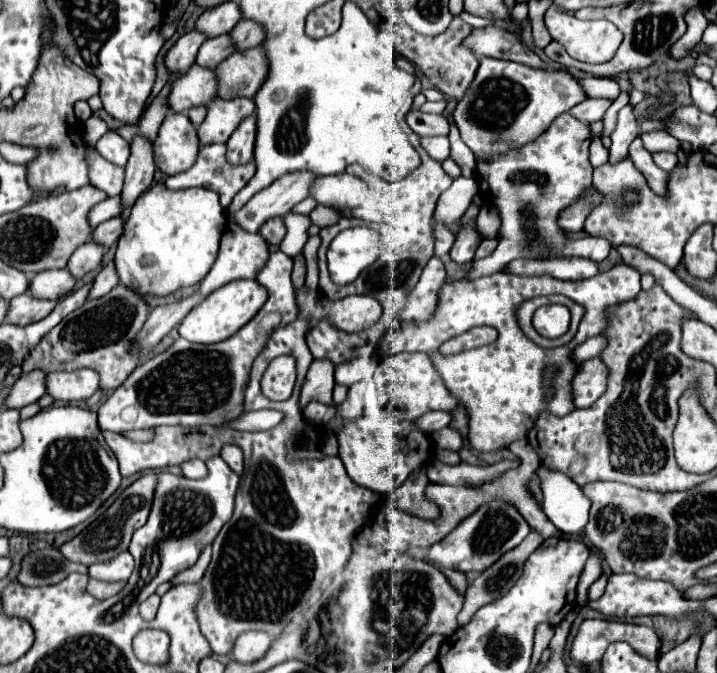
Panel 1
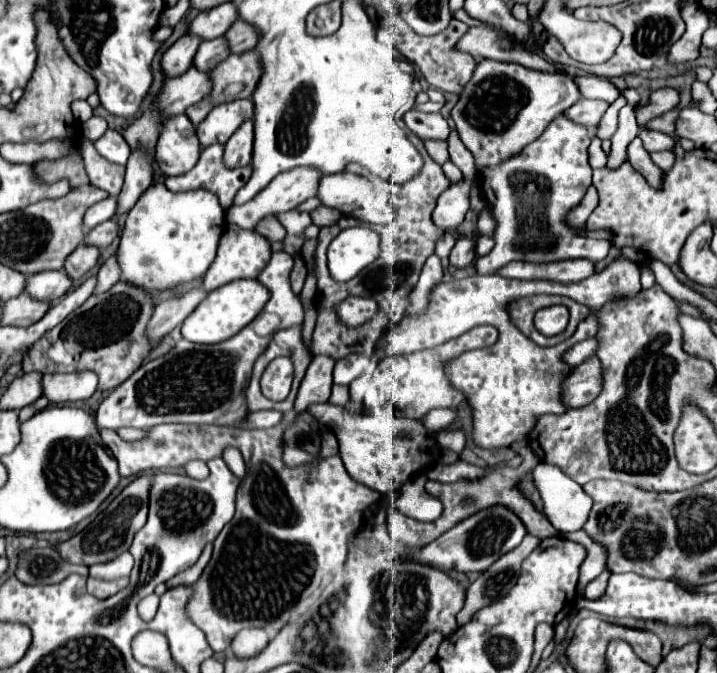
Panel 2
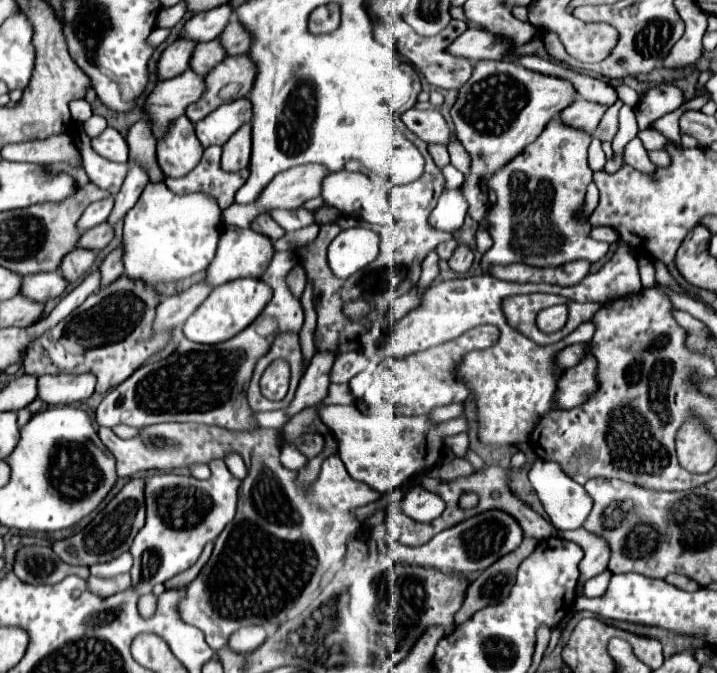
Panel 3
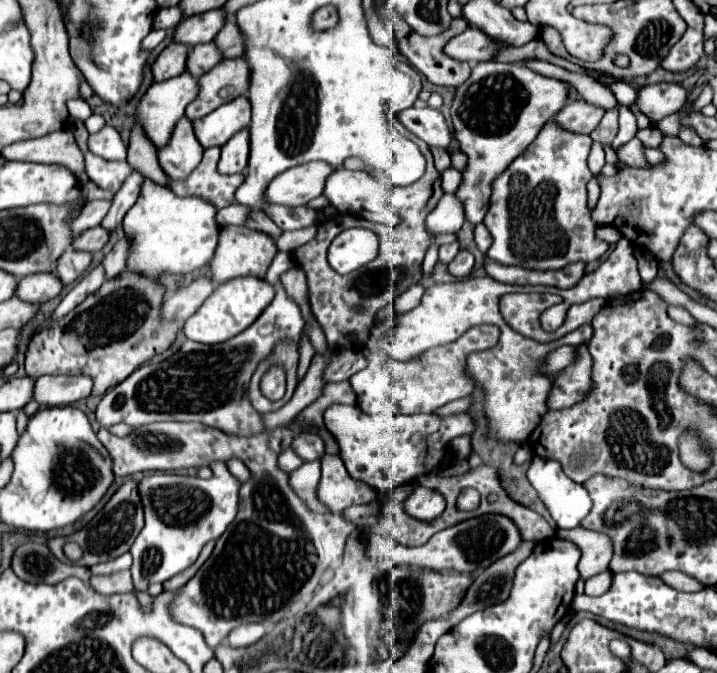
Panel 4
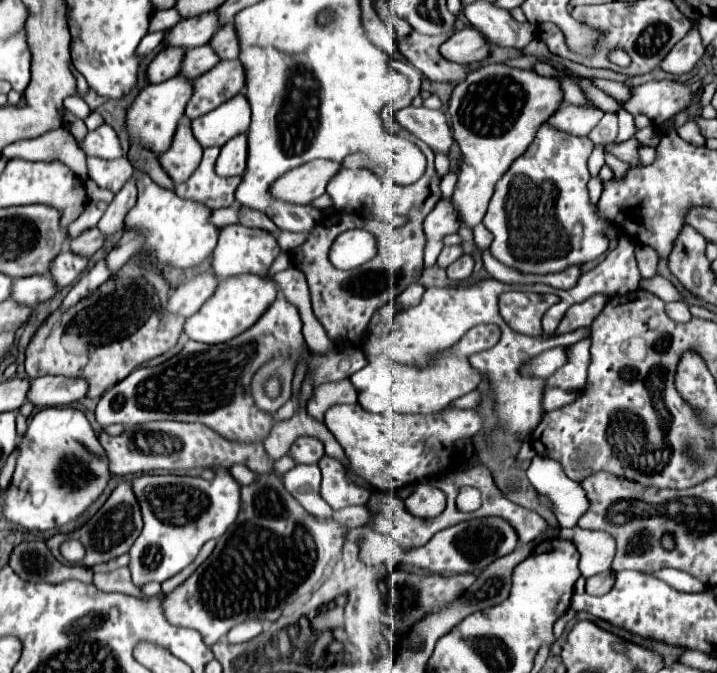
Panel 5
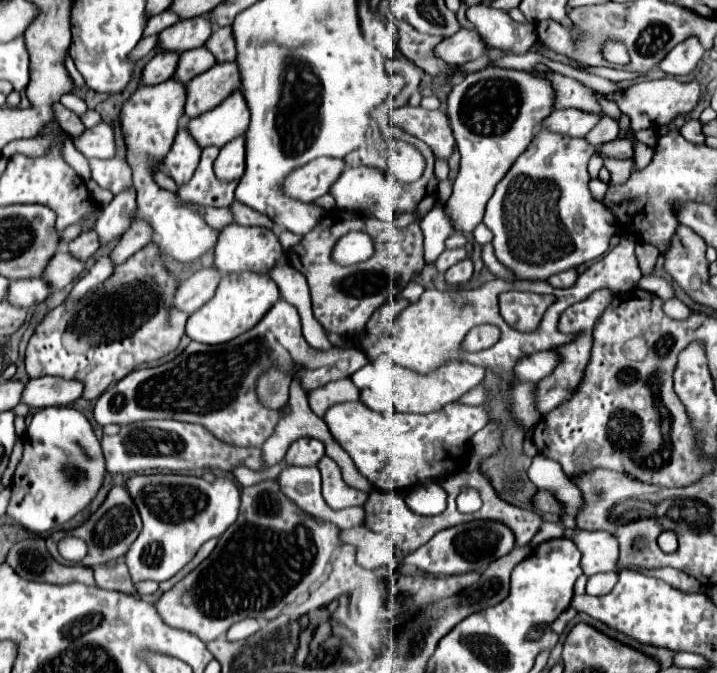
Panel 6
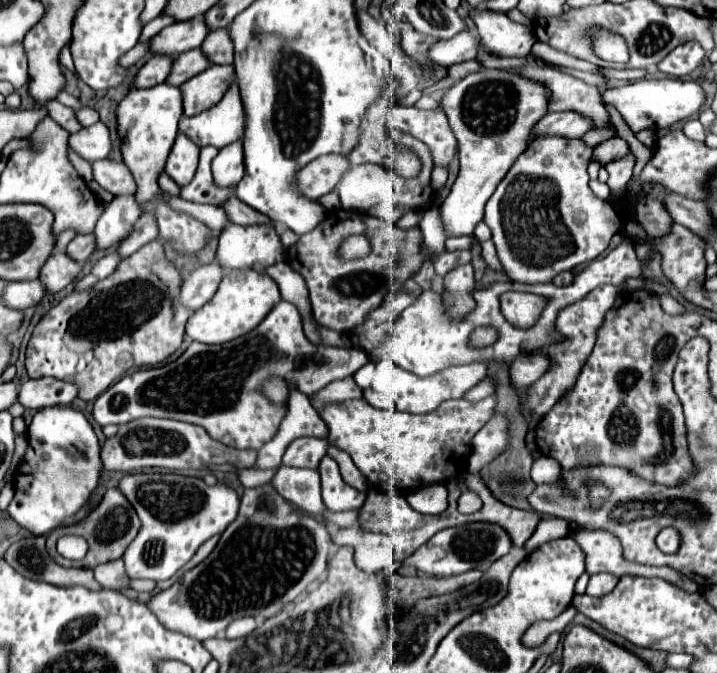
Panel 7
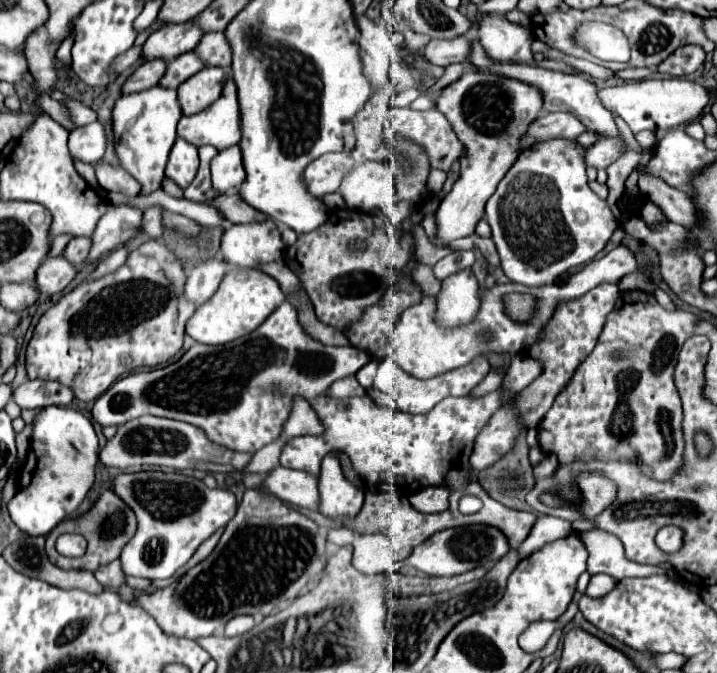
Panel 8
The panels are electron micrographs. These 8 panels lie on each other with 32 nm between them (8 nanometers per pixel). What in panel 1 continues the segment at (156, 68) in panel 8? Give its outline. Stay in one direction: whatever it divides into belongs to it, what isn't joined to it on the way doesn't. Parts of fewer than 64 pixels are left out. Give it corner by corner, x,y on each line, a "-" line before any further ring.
188,32
184,34
166,54
166,66
170,68
170,72
188,72
188,68
194,64
196,60
196,52
200,48
200,44
204,44
204,40
208,40
208,36
204,36
204,32

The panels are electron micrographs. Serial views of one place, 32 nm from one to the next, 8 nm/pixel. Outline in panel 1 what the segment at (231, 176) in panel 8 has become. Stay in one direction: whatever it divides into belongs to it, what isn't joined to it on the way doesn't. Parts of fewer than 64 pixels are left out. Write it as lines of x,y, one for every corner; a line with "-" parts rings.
248,116
228,138
228,160
232,164
244,164
254,158
256,142
256,116

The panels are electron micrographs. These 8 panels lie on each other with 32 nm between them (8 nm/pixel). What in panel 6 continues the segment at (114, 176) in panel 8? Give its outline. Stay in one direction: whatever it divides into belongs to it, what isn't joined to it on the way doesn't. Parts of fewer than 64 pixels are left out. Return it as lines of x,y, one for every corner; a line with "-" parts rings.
112,158
112,160
88,160
92,180
98,186
108,188
110,192
118,194
132,184
132,168
126,158

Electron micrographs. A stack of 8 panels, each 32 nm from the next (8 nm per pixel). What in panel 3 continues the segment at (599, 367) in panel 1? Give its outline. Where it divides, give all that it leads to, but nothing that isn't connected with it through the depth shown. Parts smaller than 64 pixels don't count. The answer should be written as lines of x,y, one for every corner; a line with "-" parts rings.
588,354
578,366
568,368
562,374
558,382
560,392
556,394
556,402
560,404
560,408
580,406
596,394
598,386
600,384
596,380
596,358

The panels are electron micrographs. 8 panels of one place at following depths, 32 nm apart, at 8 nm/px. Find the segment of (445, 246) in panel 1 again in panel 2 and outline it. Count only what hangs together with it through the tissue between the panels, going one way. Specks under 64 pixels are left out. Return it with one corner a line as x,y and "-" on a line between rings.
444,232
444,234
442,234
442,238
436,242
436,254
438,254
440,258
448,256
454,244
456,244
456,238
454,238
450,232

